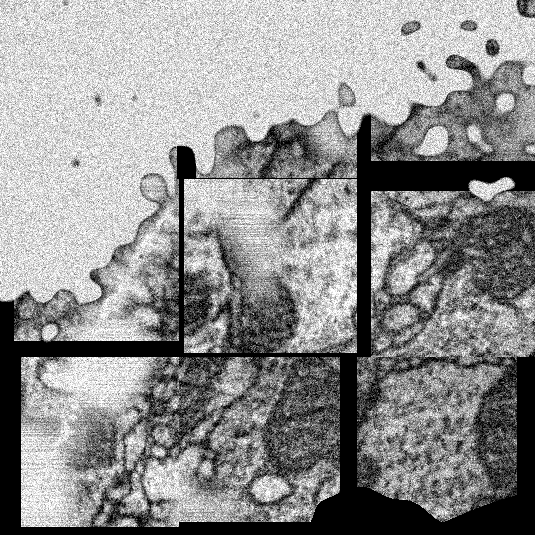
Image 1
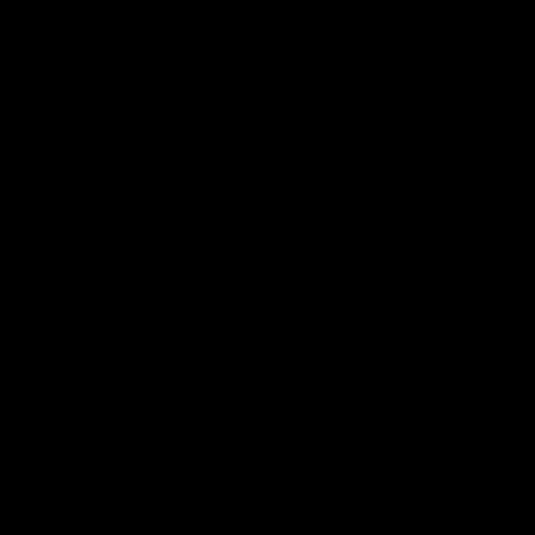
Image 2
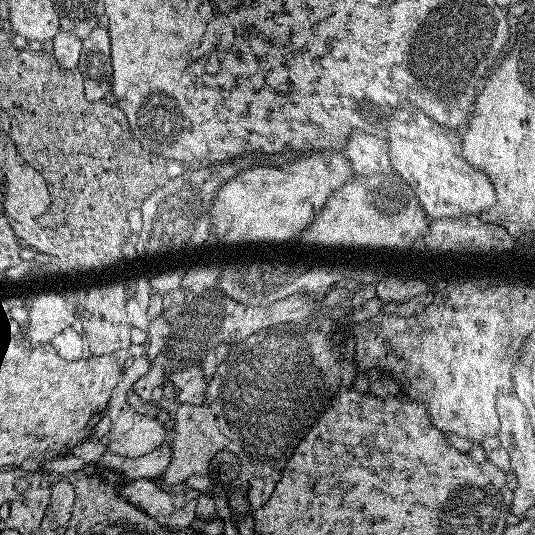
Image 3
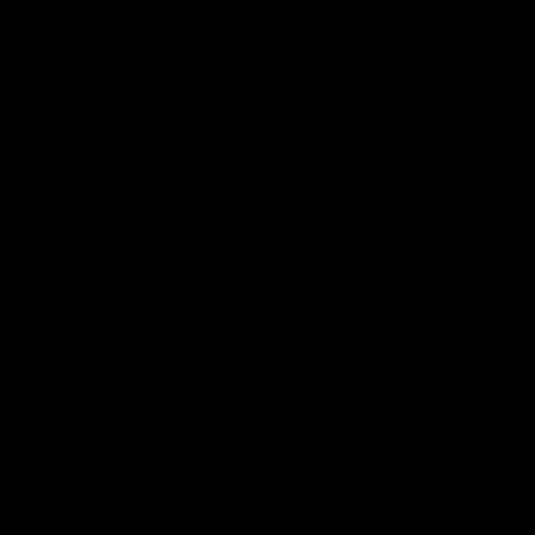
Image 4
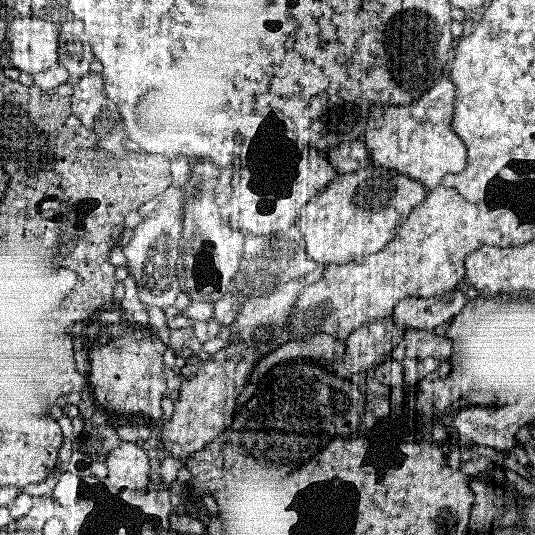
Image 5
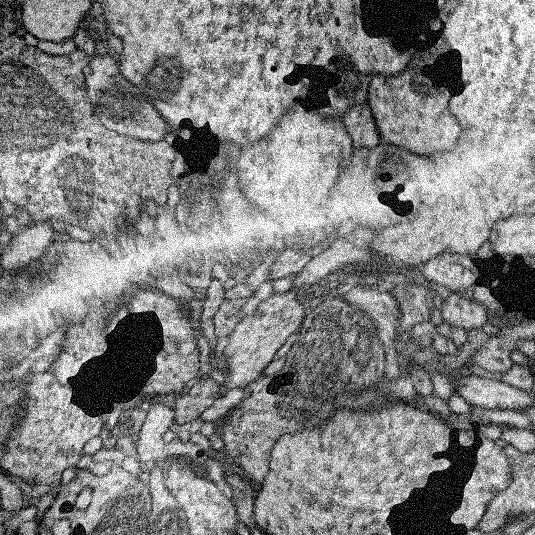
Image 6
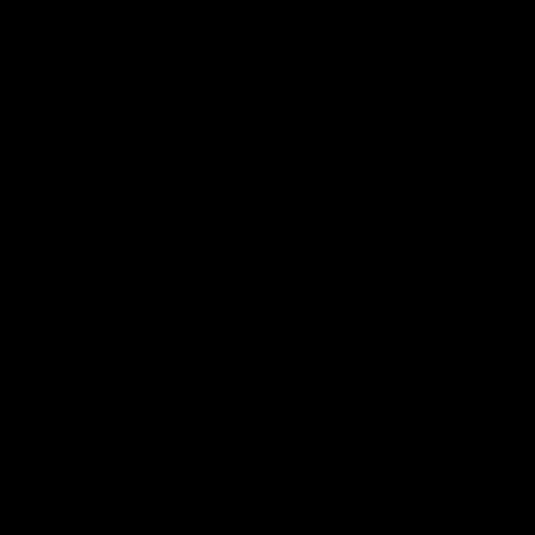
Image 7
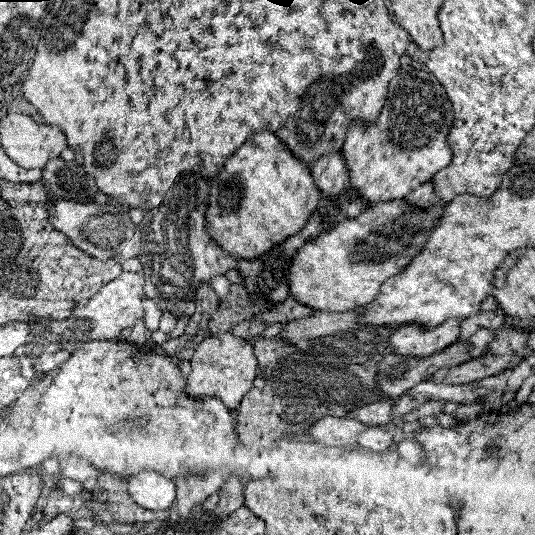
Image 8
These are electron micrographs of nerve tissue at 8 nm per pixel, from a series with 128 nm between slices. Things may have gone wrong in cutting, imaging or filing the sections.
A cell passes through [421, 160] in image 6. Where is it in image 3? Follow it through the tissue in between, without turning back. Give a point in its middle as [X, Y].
[371, 224]

